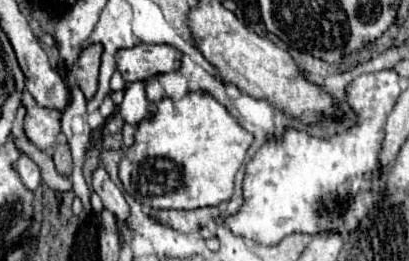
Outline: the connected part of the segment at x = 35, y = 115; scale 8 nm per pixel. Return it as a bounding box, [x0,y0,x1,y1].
[24,106,60,150]

